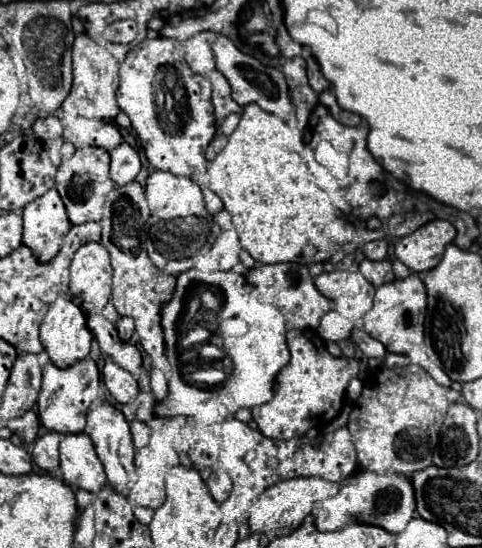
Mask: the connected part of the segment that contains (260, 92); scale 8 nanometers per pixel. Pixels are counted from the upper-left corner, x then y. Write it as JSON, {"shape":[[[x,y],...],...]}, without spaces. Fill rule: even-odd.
{"shape":[[[223,35],[217,37],[217,41],[213,45],[213,53],[215,53],[217,69],[231,83],[233,101],[237,101],[241,107],[245,107],[249,103],[257,103],[257,105],[261,105],[261,109],[281,117],[283,121],[289,121],[289,113],[293,113],[293,101],[289,101],[289,89],[285,89],[285,75],[279,69],[265,67],[253,55],[239,51],[233,45],[233,41],[229,37],[223,37]]]}

